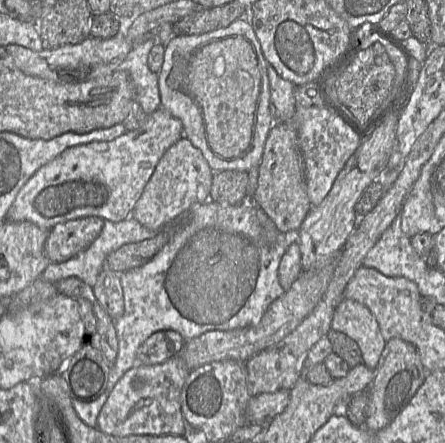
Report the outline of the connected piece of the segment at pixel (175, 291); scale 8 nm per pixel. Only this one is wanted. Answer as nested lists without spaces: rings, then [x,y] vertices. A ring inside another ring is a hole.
[[[247,196],[240,204],[231,205],[227,203],[216,202],[209,199],[206,202],[200,203],[195,207],[192,207],[192,216],[187,224],[177,230],[167,241],[167,243],[161,248],[161,250],[147,263],[142,266],[124,271],[120,273],[120,279],[124,295],[124,313],[115,320],[115,327],[118,337],[118,354],[114,363],[111,366],[108,383],[105,391],[93,401],[84,401],[79,398],[72,399],[73,407],[77,415],[90,427],[97,427],[99,414],[106,403],[111,391],[113,390],[119,379],[133,366],[135,366],[137,351],[140,346],[148,339],[153,333],[160,330],[175,330],[179,332],[185,340],[191,340],[206,331],[210,330],[233,330],[238,328],[245,328],[253,326],[259,323],[262,316],[277,298],[284,294],[285,290],[282,288],[279,282],[279,266],[283,255],[287,251],[288,247],[293,243],[298,243],[299,233],[298,231],[280,232],[275,242],[268,242],[265,239],[265,231],[261,227],[258,218],[257,211],[258,205],[252,200],[251,196]]]

